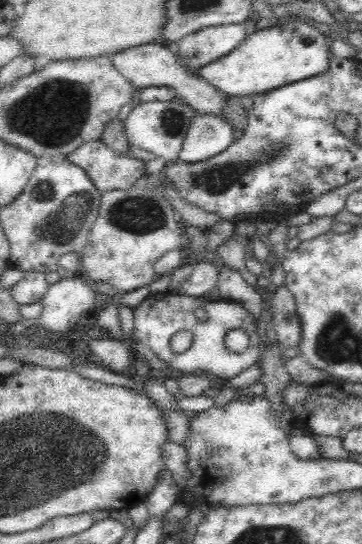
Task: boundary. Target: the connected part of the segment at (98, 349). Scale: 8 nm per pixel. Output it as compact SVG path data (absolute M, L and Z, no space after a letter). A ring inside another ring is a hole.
M93 338L87 342L89 360L103 361L105 369L124 373L132 362L133 351L124 340Z

